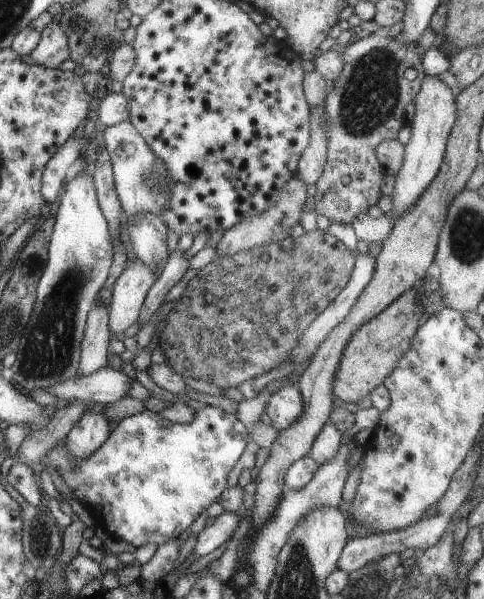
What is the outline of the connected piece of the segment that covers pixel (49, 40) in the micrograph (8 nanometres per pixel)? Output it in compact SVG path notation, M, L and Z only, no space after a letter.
M51 19L44 26L37 46L29 53L30 59L37 66L58 68L69 57L69 47L66 34L61 25Z

